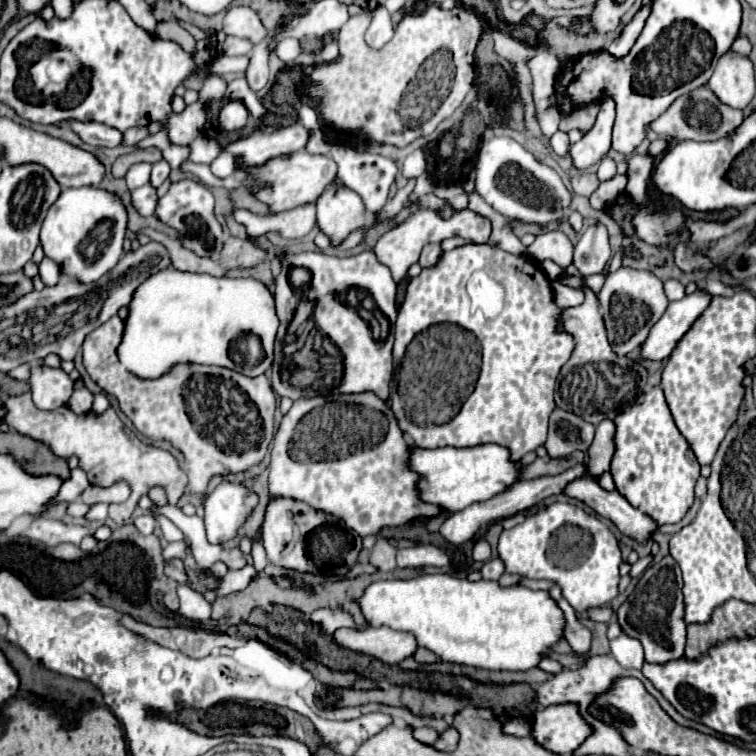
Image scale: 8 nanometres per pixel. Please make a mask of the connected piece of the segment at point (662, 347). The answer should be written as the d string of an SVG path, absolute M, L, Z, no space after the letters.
M696 290L678 302L670 302L664 316L652 326L648 340L642 344L642 356L650 360L668 358L702 312L710 306L710 302L712 294L706 290Z

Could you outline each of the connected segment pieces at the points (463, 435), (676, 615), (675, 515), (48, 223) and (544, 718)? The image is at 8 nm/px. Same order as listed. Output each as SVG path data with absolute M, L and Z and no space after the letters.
M464 244L444 252L434 266L422 268L420 276L408 282L394 324L393 365L400 366L396 374L398 394L410 420L406 422L398 412L400 428L420 448L468 448L494 442L508 446L514 460L542 446L546 442L548 418L556 408L556 378L574 350L574 336L560 330L562 312L554 302L550 278L546 272L542 276L542 268L532 256L516 256L492 244Z
M668 554L660 562L652 564L638 580L634 592L616 610L622 632L634 636L642 642L648 662L666 664L684 654L686 624L684 624L684 604L682 604L682 572L678 562Z
M660 386L648 390L642 404L632 406L616 418L616 454L610 472L616 490L656 524L680 522L692 506L700 464L688 440L676 428Z
M98 186L66 188L44 218L40 244L44 248L44 254L62 266L62 274L90 284L118 264L124 252L122 242L126 228L128 214L116 192L108 192Z
M554 704L534 714L532 732L544 748L556 754L572 754L594 728L582 718L578 704Z

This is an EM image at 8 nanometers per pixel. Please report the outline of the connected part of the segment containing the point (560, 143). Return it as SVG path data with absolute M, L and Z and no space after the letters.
M558 130L558 132L550 138L550 146L552 146L552 150L554 150L558 156L568 154L568 148L570 148L568 134L564 134L564 132L560 132L560 130Z

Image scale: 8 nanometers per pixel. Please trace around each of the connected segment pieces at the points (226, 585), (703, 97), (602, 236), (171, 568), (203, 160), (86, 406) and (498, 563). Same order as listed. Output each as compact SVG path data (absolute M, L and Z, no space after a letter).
M246 564L244 568L240 570L228 570L224 580L220 580L220 586L218 590L210 590L204 594L204 598L208 602L212 602L216 596L222 596L222 594L230 594L230 592L238 592L238 590L244 590L248 586L248 582L256 576L256 568L252 564Z
M700 86L690 94L678 98L658 120L650 124L650 130L654 130L660 138L672 140L718 140L734 132L742 124L742 120L742 110L722 104L708 86Z
M592 224L574 246L574 266L582 276L598 274L606 268L610 260L610 244L608 230L604 224Z
M170 560L170 562L166 562L166 574L168 574L172 580L180 582L180 584L186 584L186 582L188 582L184 564L182 564L180 560Z
M198 136L190 146L192 146L192 154L189 159L195 163L210 165L218 154L222 154L220 144L216 140L204 138L204 136Z
M80 388L80 390L74 390L74 394L70 396L68 400L68 408L76 414L88 414L92 412L92 392L88 388Z
M494 558L494 560L488 560L484 566L482 566L482 578L486 580L498 580L506 570L504 570L504 562L500 558Z

